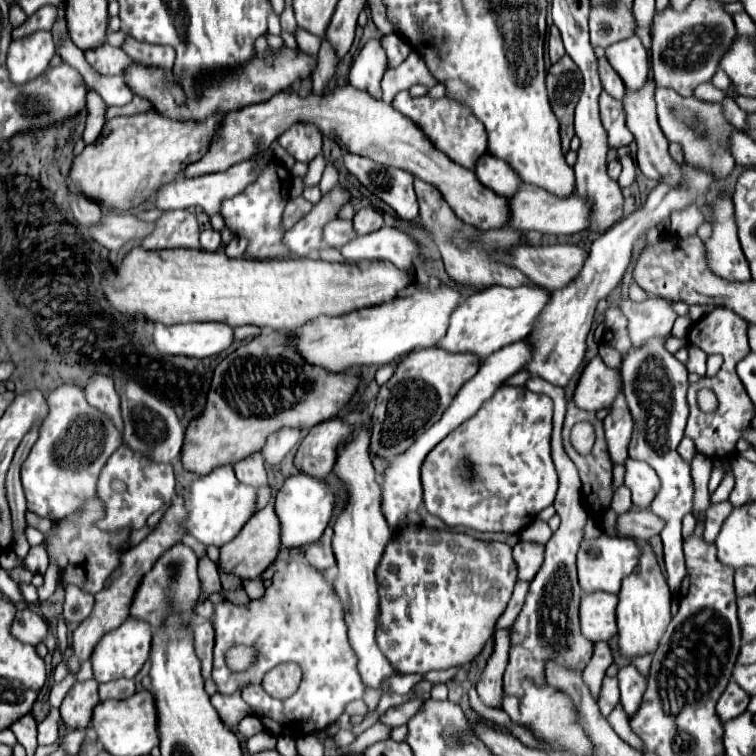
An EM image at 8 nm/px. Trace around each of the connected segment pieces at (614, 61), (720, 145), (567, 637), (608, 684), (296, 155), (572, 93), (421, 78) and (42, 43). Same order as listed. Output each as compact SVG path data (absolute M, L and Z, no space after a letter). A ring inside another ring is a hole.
M629 37L625 41L613 43L607 49L607 61L619 73L629 91L639 91L649 77L649 55L641 45L639 37Z
M657 87L657 117L659 127L667 135L669 141L681 143L685 151L685 163L699 165L715 175L717 181L725 179L733 167L735 161L727 149L727 133L731 133L731 125L721 113L721 105L709 105L695 97L681 97L673 89L659 89Z
M533 377L525 385L529 391L543 393L551 397L555 411L553 411L553 435L551 435L551 457L557 467L559 475L559 491L555 497L555 511L561 517L559 529L553 533L549 543L545 545L545 559L535 575L535 579L529 585L529 593L525 599L525 605L515 619L511 629L511 649L509 649L509 663L503 675L503 691L515 697L523 695L521 681L523 677L531 677L535 683L543 683L543 663L553 657L559 663L571 665L575 669L583 669L593 653L593 643L587 641L579 631L579 599L581 599L581 587L577 581L577 569L575 569L575 555L579 551L579 543L583 539L583 525L587 519L587 511L581 503L581 479L575 469L575 463L567 457L563 445L561 445L561 429L563 419L567 413L567 397L565 389L551 385L549 381L543 381L539 377Z
M605 677L603 687L601 687L601 699L599 699L599 709L603 717L609 717L611 711L619 705L619 687L615 677Z
M293 125L277 141L295 161L301 163L311 163L323 151L323 137L315 125Z
M561 57L547 73L547 93L551 107L561 123L561 145L563 153L569 151L569 141L573 139L573 111L579 101L579 93L583 91L583 77L579 67L571 61L571 57Z
M413 51L398 67L385 73L381 82L382 100L391 103L399 91L410 89L417 83L433 87L435 79L431 77L431 71L427 69L424 59L419 57L419 53Z
M35 31L33 35L13 41L7 53L9 79L15 85L25 85L37 79L55 55L51 31Z

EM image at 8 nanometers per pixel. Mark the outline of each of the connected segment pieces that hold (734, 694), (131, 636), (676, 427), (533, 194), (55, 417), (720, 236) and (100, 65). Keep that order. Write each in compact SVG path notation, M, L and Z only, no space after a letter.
M729 681L727 689L723 691L721 699L717 701L717 715L723 723L739 717L741 713L745 713L749 705L749 695L735 683L735 681Z
M127 619L123 625L119 625L115 631L109 631L101 637L101 641L97 643L93 655L91 655L91 663L93 663L93 677L99 683L107 683L113 679L121 679L121 677L135 677L141 667L145 665L147 657L149 657L149 649L151 649L151 635L153 629L151 625L137 621L137 619Z
M655 339L649 341L643 349L629 349L623 357L621 379L623 379L623 393L627 397L627 405L635 423L631 445L629 445L629 457L649 463L661 479L661 489L651 503L651 511L665 521L661 539L665 551L667 583L673 591L677 591L681 579L685 577L681 521L687 513L693 513L695 483L691 477L689 463L677 453L677 445L683 437L683 429L689 415L689 407L685 399L689 387L687 369L669 351L665 351L663 343L665 339Z
M523 183L519 193L509 199L511 217L515 217L515 229L521 231L539 231L549 235L573 235L589 227L591 213L593 213L593 201L589 197L579 197L575 191L567 197L557 197L549 191L543 191L535 185Z
M61 385L49 397L49 415L39 431L39 441L21 467L21 483L27 499L27 509L39 517L59 521L73 513L83 499L95 495L95 483L101 467L111 453L123 445L123 437L113 423L97 409L87 405L83 389Z
M721 193L721 197L717 199L713 215L713 233L711 239L705 243L709 267L727 281L751 279L749 265L737 239L733 201L725 193Z
M111 45L85 51L85 59L93 67L93 71L97 71L99 75L121 75L129 63L123 49L117 49Z

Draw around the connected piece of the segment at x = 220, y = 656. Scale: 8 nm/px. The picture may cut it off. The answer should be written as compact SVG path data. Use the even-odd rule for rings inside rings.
M303 557L291 559L285 571L277 571L261 599L251 599L247 605L233 605L227 599L215 603L213 629L213 681L217 691L231 695L241 689L241 685L249 683L247 691L241 691L241 697L251 707L251 715L257 717L263 729L275 737L305 737L325 731L345 713L345 707L351 701L365 697L357 657L347 637L345 607L323 573L313 569ZM235 645L255 649L255 659L245 671L231 671L225 663L227 651ZM287 661L301 667L303 681L291 697L275 699L261 691L261 679L269 669Z

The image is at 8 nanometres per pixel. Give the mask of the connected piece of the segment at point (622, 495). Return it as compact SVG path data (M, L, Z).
M619 487L617 491L615 491L615 495L613 495L613 499L611 499L611 509L617 513L617 515L621 515L621 513L627 513L629 509L631 509L631 493L629 493L629 489L627 487Z

